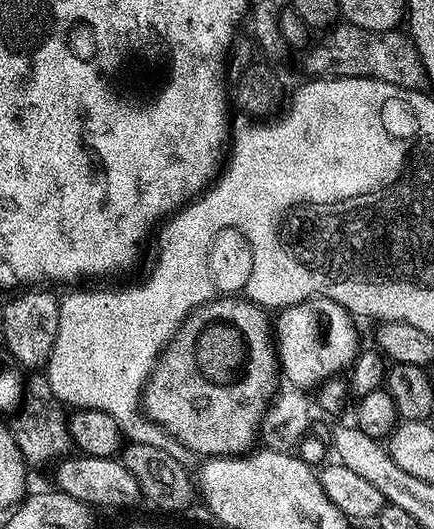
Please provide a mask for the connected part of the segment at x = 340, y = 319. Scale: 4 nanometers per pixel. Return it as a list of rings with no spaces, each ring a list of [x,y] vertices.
[[[316,296],[291,305],[278,316],[281,317],[275,320],[276,349],[284,379],[289,379],[287,381],[292,387],[300,390],[313,390],[324,380],[328,380],[330,376],[344,373],[352,368],[353,360],[356,359],[359,351],[357,328],[353,325],[354,317],[346,308],[339,306],[339,302],[331,302],[327,298]]]

